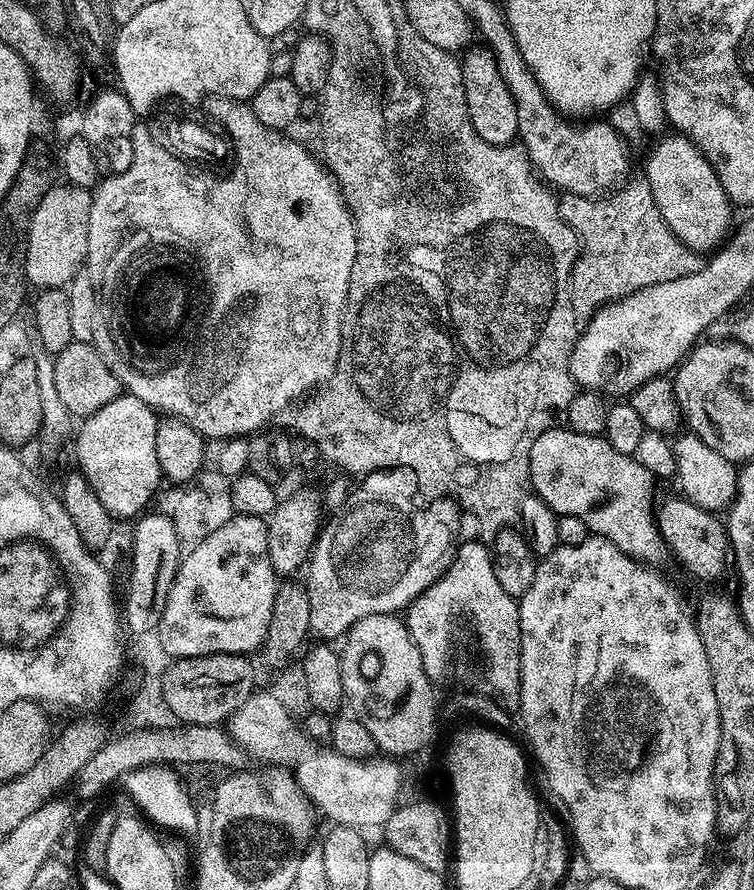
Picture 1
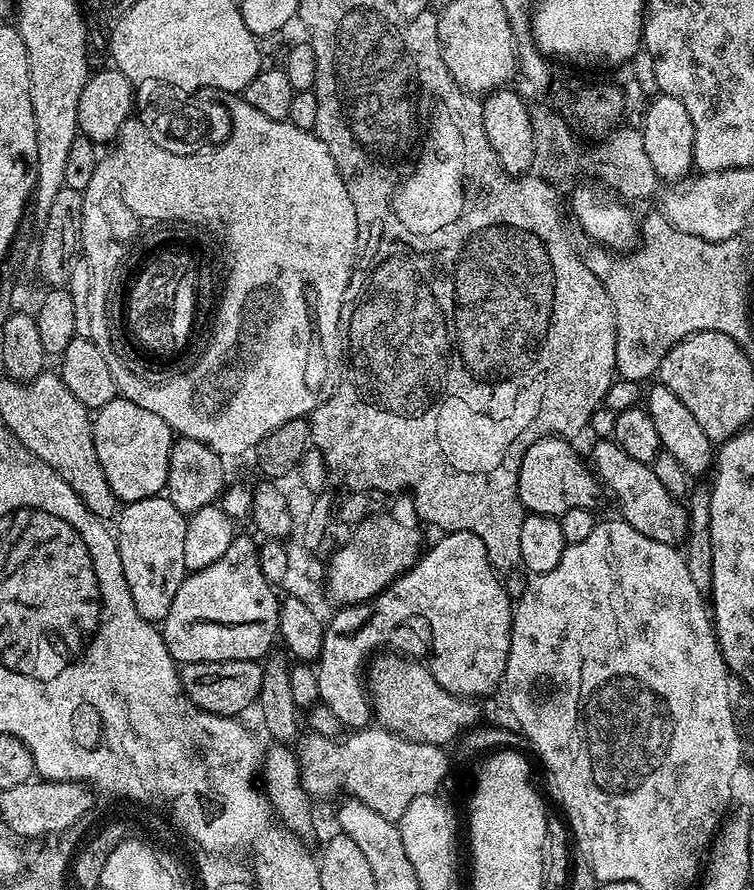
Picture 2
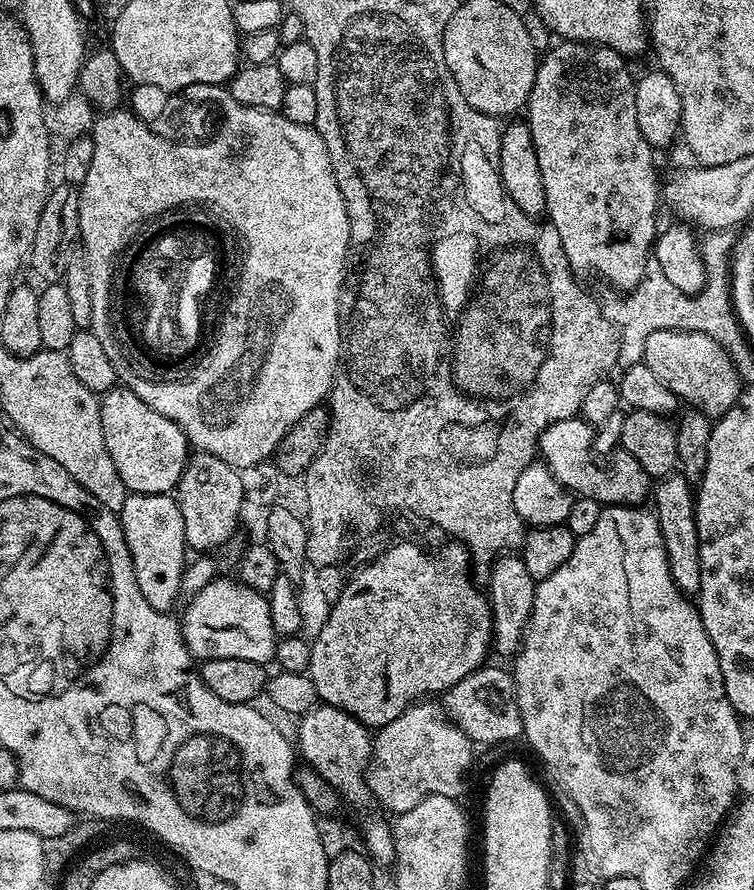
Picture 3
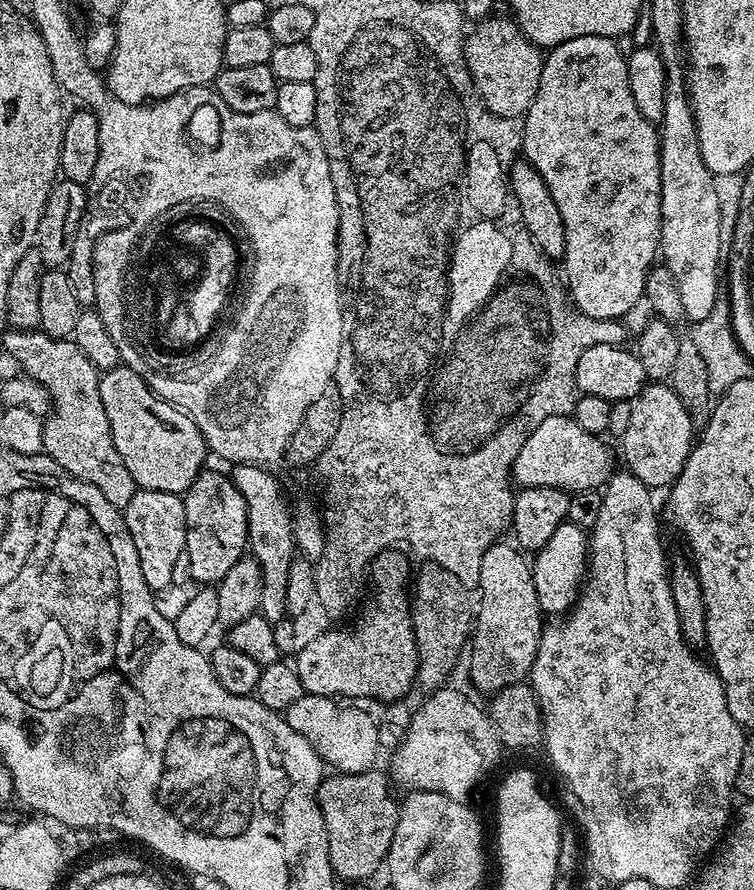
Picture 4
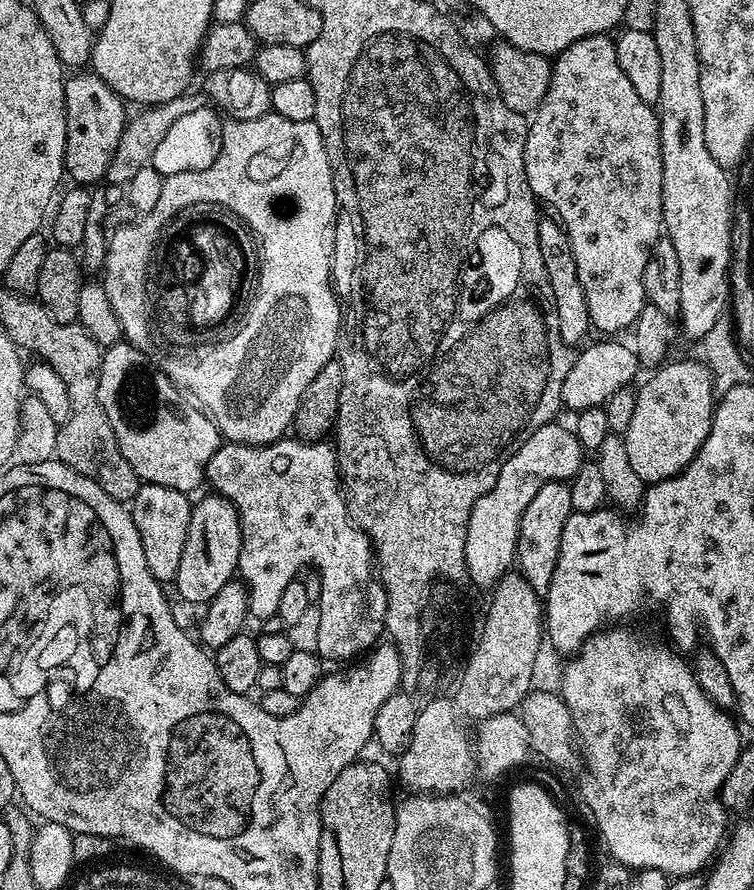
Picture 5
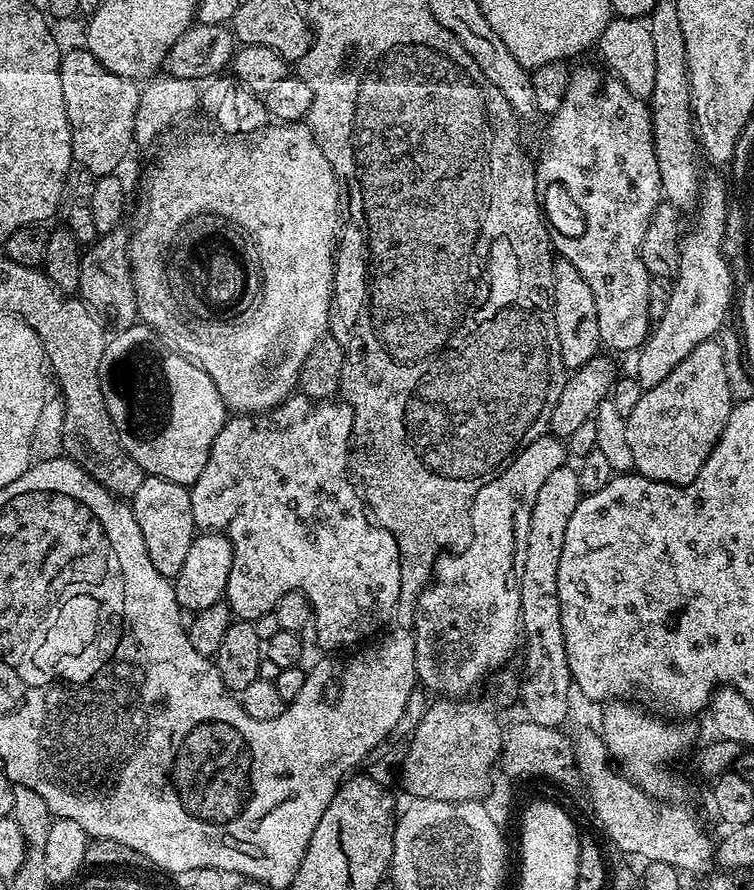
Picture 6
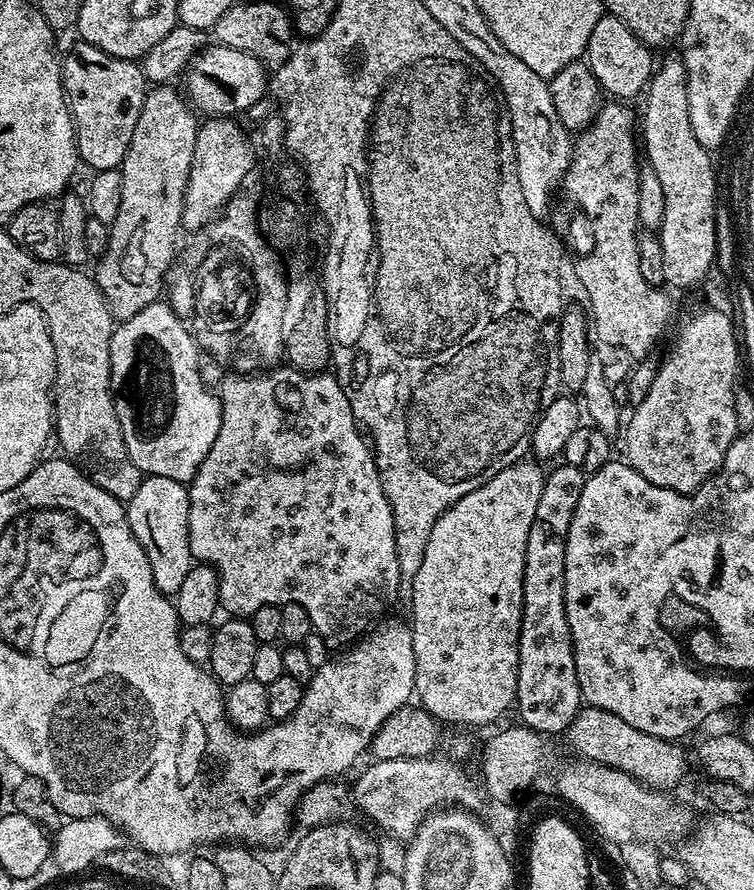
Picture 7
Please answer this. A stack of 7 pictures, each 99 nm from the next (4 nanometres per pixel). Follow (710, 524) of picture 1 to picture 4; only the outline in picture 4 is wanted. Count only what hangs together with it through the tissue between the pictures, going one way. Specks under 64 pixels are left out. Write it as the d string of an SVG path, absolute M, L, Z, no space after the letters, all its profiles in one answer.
M571 415L546 418L546 422L542 422L542 426L538 426L530 438L526 438L522 450L518 450L518 458L514 458L512 463L512 479L520 488L561 488L569 494L591 488L603 489L614 475L612 452L604 442L601 437L590 434L590 430L582 430Z

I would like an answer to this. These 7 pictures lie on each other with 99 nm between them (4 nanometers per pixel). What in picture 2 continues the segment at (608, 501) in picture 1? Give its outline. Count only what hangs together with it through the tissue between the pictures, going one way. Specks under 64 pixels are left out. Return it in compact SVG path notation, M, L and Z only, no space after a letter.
M543 436L526 450L522 466L518 470L518 498L525 513L533 516L559 518L571 508L595 509L598 481L580 461L580 456L571 448L567 439L558 436Z

